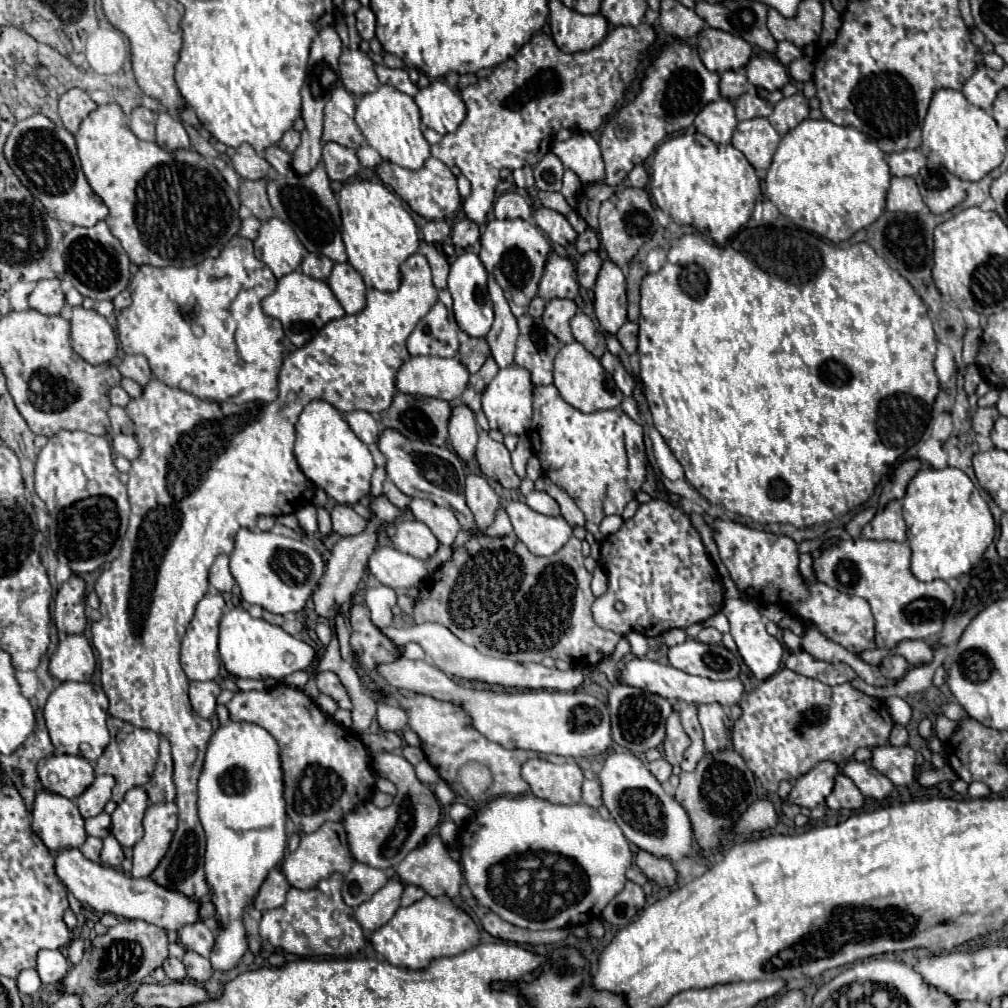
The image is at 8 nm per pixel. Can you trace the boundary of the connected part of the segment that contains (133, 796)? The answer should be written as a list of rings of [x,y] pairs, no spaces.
[[[132,788],[126,792],[124,802],[118,804],[118,808],[112,814],[112,834],[114,838],[126,846],[132,848],[142,836],[142,818],[148,808],[148,796],[144,788]]]

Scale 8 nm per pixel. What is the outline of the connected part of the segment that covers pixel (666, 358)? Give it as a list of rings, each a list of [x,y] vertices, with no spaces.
[[[772,226],[744,228],[744,230],[738,232],[738,236],[740,238],[732,240],[728,244],[728,248],[724,248],[724,246],[716,246],[716,244],[705,240],[700,234],[686,234],[672,244],[672,248],[668,252],[668,262],[658,272],[646,274],[642,280],[642,286],[640,286],[642,302],[640,302],[640,318],[638,318],[638,326],[640,326],[640,332],[638,332],[638,354],[640,354],[640,380],[642,380],[642,386],[644,386],[644,396],[646,396],[646,402],[648,402],[648,408],[650,408],[652,414],[652,422],[654,422],[654,428],[662,434],[662,438],[670,446],[670,450],[676,456],[676,460],[684,466],[686,480],[710,504],[724,506],[726,510],[730,510],[734,514],[740,514],[740,516],[748,516],[748,518],[752,518],[752,520],[756,520],[760,524],[778,522],[778,524],[792,524],[796,528],[806,528],[806,526],[830,522],[836,516],[846,514],[848,510],[864,504],[872,496],[872,492],[874,492],[876,484],[880,482],[880,478],[890,473],[890,466],[910,448],[910,444],[914,446],[922,438],[922,434],[926,430],[926,420],[930,418],[930,410],[932,410],[934,398],[938,394],[938,378],[936,378],[936,372],[934,372],[934,366],[932,366],[934,354],[928,352],[932,348],[936,350],[936,338],[934,338],[932,320],[928,318],[926,304],[920,300],[920,296],[916,296],[916,292],[908,284],[908,280],[902,278],[896,270],[892,270],[866,242],[858,242],[858,244],[852,244],[848,248],[834,248],[834,246],[826,244],[824,240],[820,240],[818,236],[814,236],[814,234],[806,232],[806,230],[796,230],[794,226],[790,226],[790,228],[772,228]]]

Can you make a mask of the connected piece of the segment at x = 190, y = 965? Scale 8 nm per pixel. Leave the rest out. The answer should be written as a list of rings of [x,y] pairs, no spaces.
[[[186,950],[182,962],[184,962],[184,966],[186,966],[188,978],[192,978],[192,980],[196,980],[196,982],[206,982],[206,980],[210,978],[212,966],[210,966],[210,960],[208,960],[208,958],[198,956],[196,952]]]

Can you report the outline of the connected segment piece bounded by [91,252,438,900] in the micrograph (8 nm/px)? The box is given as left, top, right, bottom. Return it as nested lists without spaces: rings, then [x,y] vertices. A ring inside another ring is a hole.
[[[422,252],[412,254],[402,266],[402,282],[396,292],[380,292],[370,288],[366,294],[366,308],[354,316],[330,320],[310,342],[296,348],[284,358],[280,368],[280,394],[274,402],[208,402],[184,390],[170,388],[152,378],[138,398],[124,406],[134,422],[134,438],[140,444],[138,460],[132,460],[128,496],[130,496],[130,524],[122,542],[120,556],[104,570],[96,582],[102,618],[92,622],[92,645],[98,654],[101,687],[110,700],[110,716],[130,722],[138,728],[148,728],[162,734],[172,744],[174,784],[178,806],[178,830],[172,844],[152,878],[168,888],[178,890],[194,900],[210,892],[204,874],[204,830],[198,820],[196,782],[200,768],[192,768],[198,760],[198,750],[204,748],[212,736],[208,720],[192,714],[188,700],[188,678],[180,668],[180,640],[194,616],[198,600],[208,592],[208,570],[218,554],[234,550],[234,536],[238,528],[256,530],[260,516],[292,514],[300,506],[312,502],[316,486],[302,474],[294,454],[294,424],[302,408],[312,400],[326,400],[338,412],[348,414],[364,410],[378,414],[386,410],[394,396],[394,376],[398,366],[410,358],[406,338],[416,322],[436,304],[438,290],[432,284],[430,264]]]

